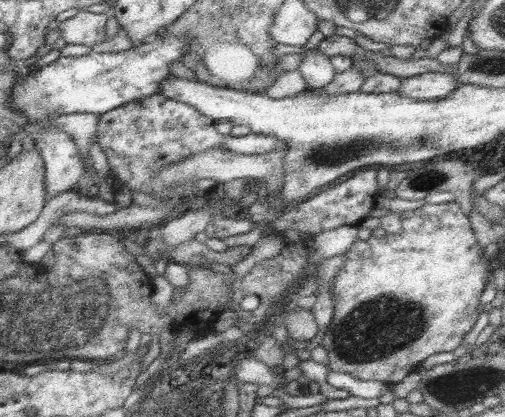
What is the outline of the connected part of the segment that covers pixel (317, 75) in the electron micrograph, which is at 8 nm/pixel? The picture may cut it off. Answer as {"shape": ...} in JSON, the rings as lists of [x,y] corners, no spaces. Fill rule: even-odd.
{"shape":[[[314,49],[302,51],[302,61],[300,61],[297,71],[310,89],[324,87],[333,80],[337,73],[326,55],[320,51],[314,51]]]}

